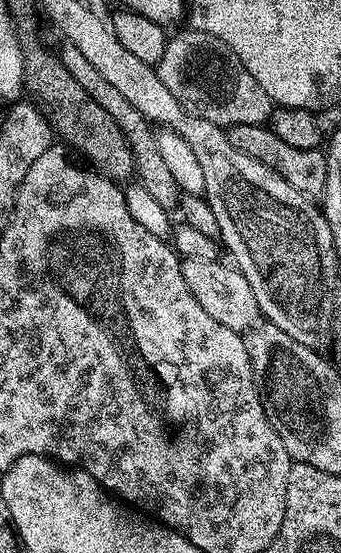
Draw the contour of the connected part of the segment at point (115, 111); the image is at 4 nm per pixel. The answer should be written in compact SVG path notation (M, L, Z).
M69 43L63 44L60 58L64 67L71 72L72 79L76 79L76 83L80 83L80 87L84 87L84 91L88 91L88 95L92 95L92 99L96 99L100 107L104 107L104 111L112 115L112 119L116 119L120 131L124 131L128 139L128 147L132 151L134 177L137 184L142 185L144 191L148 191L160 206L169 211L173 210L179 204L180 190L176 178L170 174L163 157L160 156L160 147L156 147L155 126L147 121L143 113L136 111L136 107L132 107L132 103L128 103L128 99L124 99L124 95L120 95L120 91L116 91L116 87L112 87L108 79L104 79L104 75L100 75L100 71L92 67L92 63L88 63L88 59L84 59L80 51L76 51L76 47L72 47Z

